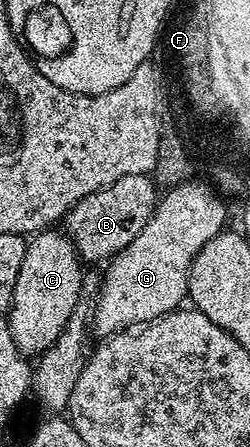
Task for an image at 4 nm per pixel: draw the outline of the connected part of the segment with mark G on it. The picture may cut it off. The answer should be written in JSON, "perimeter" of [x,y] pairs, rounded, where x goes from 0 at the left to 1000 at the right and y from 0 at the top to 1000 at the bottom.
{"perimeter":[[[732,403],[716,421],[676,427],[664,452],[620,465],[580,510],[564,510],[564,519],[520,546],[440,579],[444,597],[432,600],[428,615],[408,615],[392,660],[372,676],[372,729],[384,740],[400,738],[400,749],[440,752],[612,720],[736,682],[748,640],[708,635],[748,635],[756,609],[740,609],[740,595],[764,595],[748,588],[748,573],[784,575],[788,564],[804,564],[804,555],[820,555],[820,546],[852,537],[852,528],[896,521],[904,506],[892,503],[908,497],[908,461],[888,452],[892,443],[856,425],[860,436],[840,425],[848,418],[816,407]]]}

